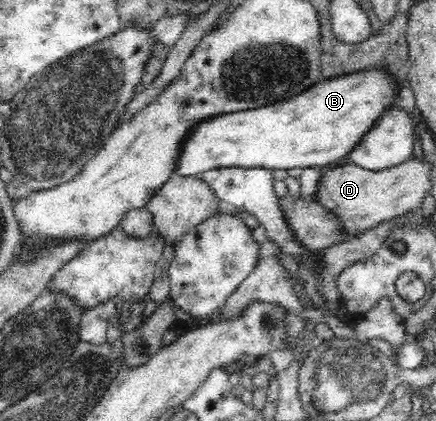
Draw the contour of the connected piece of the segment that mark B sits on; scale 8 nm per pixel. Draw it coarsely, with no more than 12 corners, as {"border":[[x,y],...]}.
{"border":[[385,69],[201,122],[173,175],[347,158],[399,81]]}

